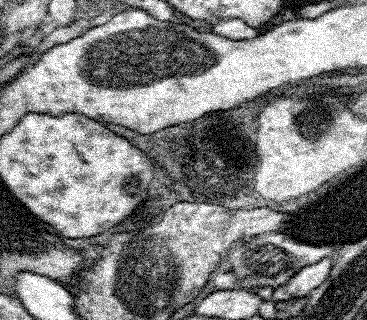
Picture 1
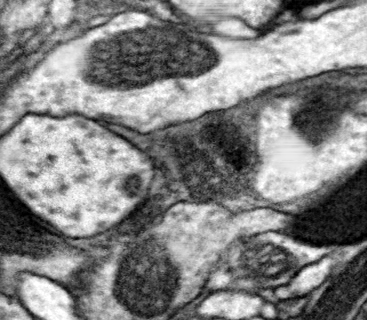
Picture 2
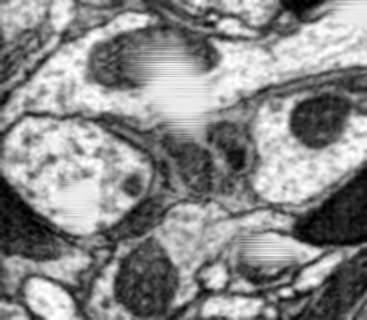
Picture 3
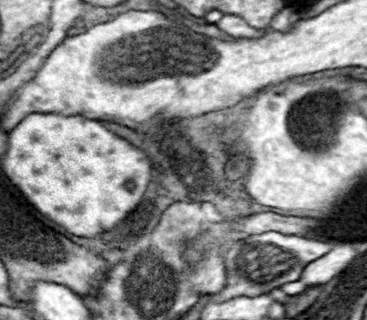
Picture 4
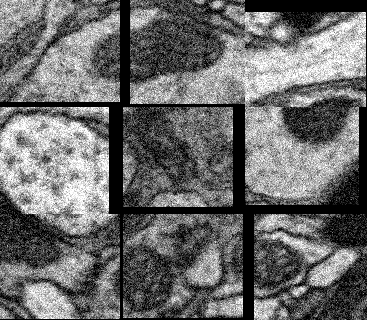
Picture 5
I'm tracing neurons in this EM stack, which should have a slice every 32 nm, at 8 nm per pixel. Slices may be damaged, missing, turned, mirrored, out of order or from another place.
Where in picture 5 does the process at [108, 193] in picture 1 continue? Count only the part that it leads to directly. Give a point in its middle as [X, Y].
[64, 176]

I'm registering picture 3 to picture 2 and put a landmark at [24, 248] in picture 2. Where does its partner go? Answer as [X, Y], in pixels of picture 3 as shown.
[24, 248]

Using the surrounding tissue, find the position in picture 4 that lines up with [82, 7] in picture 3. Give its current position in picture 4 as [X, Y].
[85, 4]

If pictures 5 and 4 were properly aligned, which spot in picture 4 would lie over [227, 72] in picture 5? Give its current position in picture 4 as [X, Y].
[224, 77]

